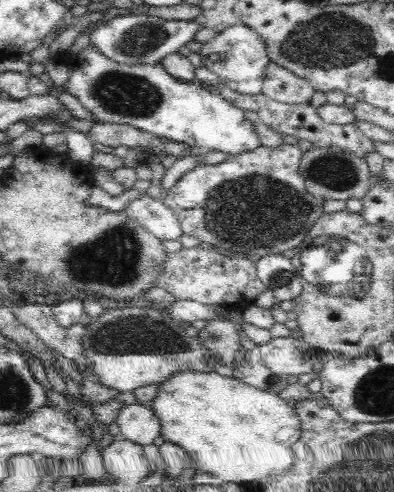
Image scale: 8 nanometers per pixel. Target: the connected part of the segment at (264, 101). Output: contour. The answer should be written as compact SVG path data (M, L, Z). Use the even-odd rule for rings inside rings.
M204 66L195 69L196 81L200 85L212 92L214 95L219 95L224 99L227 99L230 103L236 107L243 109L244 111L256 111L260 117L260 122L267 125L276 131L278 134L290 135L298 140L308 140L314 146L318 148L330 148L336 145L340 150L348 152L358 158L364 158L368 153L375 152L374 142L367 137L358 126L347 123L347 124L334 124L325 122L318 112L317 107L312 106L311 103L290 105L287 103L280 103L274 101L261 91L258 95L246 95L236 92L236 90L230 89L226 84L222 83L222 80L214 74L214 72L206 69Z

